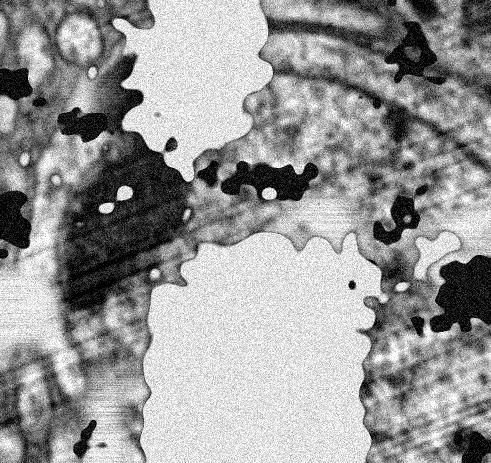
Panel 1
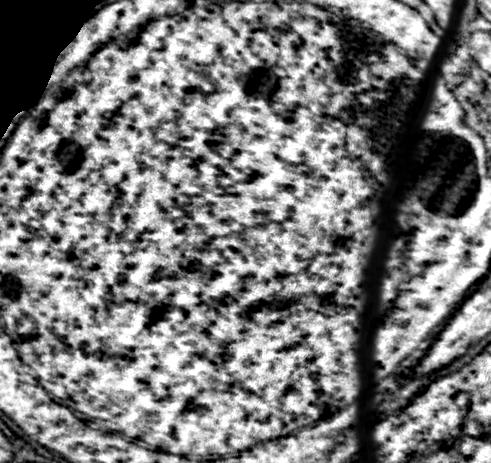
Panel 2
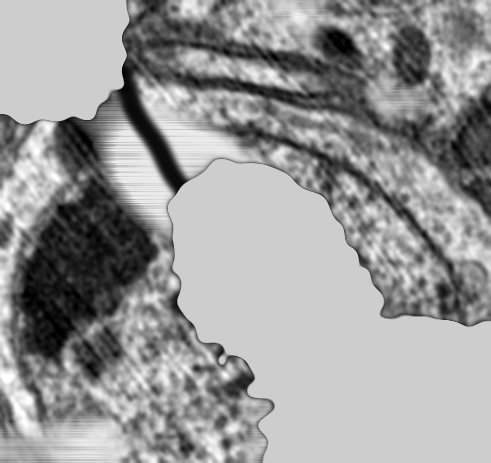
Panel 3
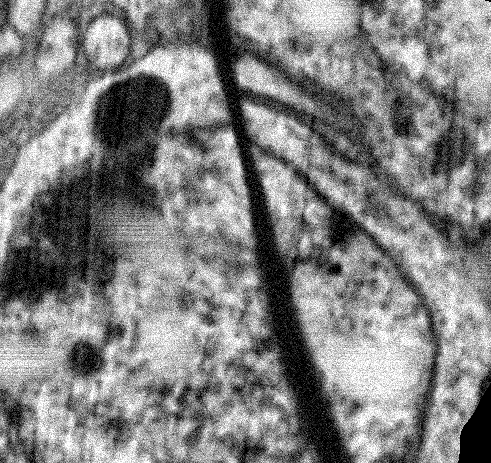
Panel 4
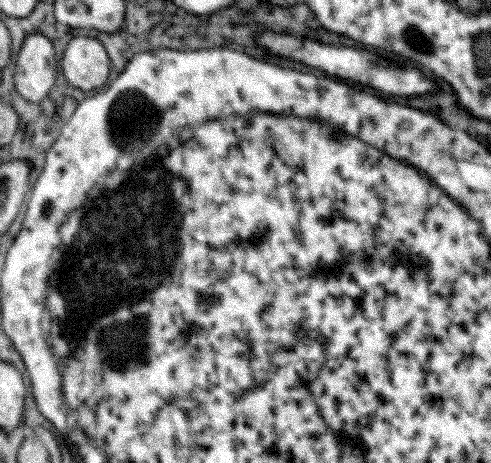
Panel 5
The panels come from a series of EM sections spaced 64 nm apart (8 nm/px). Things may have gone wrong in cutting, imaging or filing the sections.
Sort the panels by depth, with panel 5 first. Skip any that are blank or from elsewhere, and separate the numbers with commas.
5, 3, 1, 4, 2

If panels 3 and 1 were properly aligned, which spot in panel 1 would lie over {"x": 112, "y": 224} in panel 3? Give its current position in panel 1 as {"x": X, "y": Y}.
{"x": 154, "y": 182}

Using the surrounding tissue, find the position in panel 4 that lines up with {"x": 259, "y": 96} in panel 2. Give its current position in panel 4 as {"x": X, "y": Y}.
{"x": 98, "y": 358}

